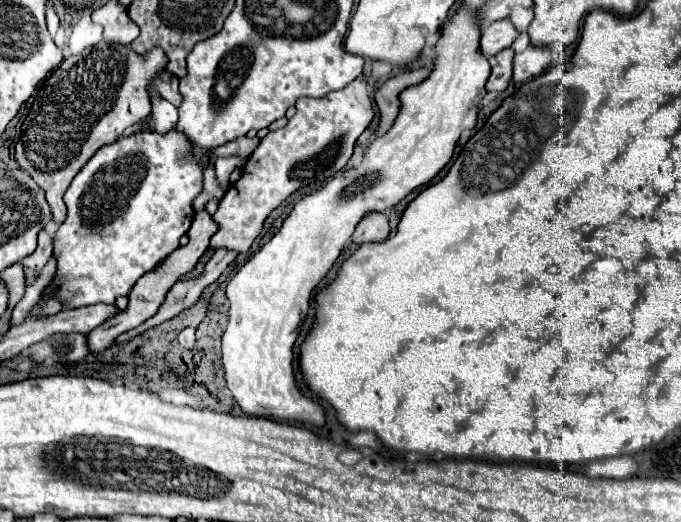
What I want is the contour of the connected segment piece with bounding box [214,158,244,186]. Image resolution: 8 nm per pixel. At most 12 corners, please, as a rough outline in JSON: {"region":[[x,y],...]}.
{"region":[[218,158],[214,162],[216,180],[228,184],[230,172],[242,166],[240,158]]}

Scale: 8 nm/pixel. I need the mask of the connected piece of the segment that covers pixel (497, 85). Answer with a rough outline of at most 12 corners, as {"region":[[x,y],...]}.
{"region":[[514,50],[492,58],[488,90],[506,90],[512,78]]}

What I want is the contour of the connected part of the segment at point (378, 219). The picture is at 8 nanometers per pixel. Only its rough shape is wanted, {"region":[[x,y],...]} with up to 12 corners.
{"region":[[368,212],[354,244],[382,242],[390,232],[386,212]]}

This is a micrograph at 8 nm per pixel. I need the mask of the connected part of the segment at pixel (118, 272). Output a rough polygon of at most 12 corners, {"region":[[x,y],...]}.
{"region":[[186,138],[102,146],[64,194],[50,296],[128,296],[180,246]]}

